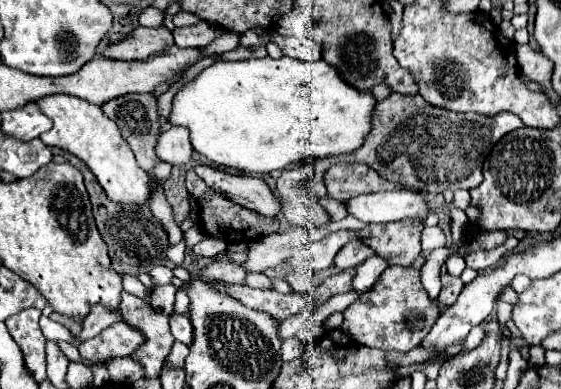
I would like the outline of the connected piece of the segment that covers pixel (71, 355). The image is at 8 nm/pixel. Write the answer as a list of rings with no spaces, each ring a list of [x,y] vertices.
[[[65,342],[64,346],[65,348],[61,350],[68,356],[70,362],[80,362],[86,364],[86,366],[92,366],[92,364],[108,364],[108,358],[106,358],[106,360],[85,360],[81,358],[78,348],[67,342]]]

